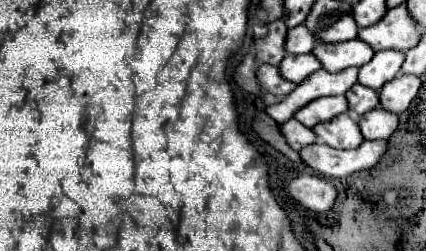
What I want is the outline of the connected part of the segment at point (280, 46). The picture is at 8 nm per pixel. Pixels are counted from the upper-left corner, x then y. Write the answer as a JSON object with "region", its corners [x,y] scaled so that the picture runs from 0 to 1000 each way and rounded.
{"region":[[[662,80],[634,88],[629,96],[629,151],[601,159],[601,183],[610,199],[606,239],[653,263],[662,247],[662,231],[671,223],[671,135],[676,135],[676,112],[667,104]]]}

